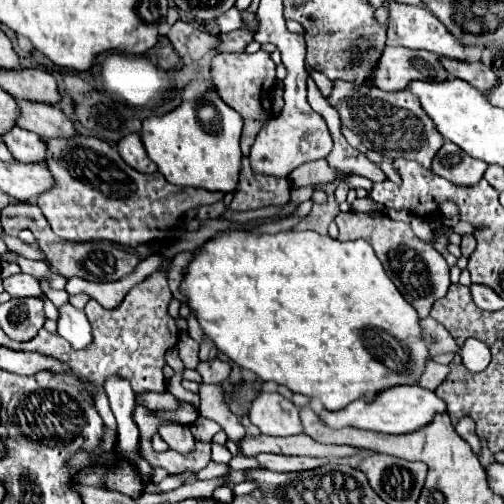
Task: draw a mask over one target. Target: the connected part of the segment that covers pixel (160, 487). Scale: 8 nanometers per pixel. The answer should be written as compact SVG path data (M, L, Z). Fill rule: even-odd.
M168 475L167 478L163 478L159 484L147 484L145 486L145 492L163 492L177 488L177 486L183 486L185 482L178 478L176 475Z

